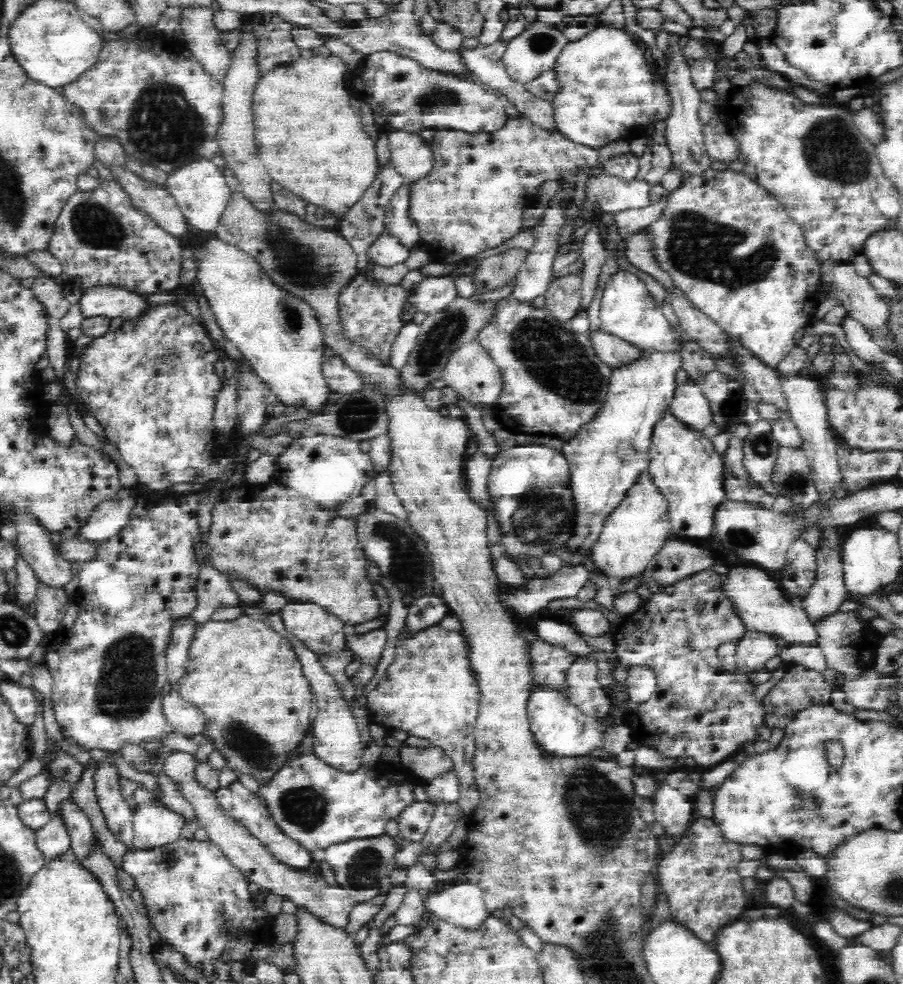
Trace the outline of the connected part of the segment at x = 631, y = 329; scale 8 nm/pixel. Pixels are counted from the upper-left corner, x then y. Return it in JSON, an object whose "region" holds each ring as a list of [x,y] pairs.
{"region":[[[619,270],[610,276],[606,281],[603,290],[599,318],[601,320],[600,329],[602,331],[607,332],[612,336],[617,336],[639,349],[660,349],[660,351],[671,351],[676,347],[680,347],[679,344],[675,344],[673,332],[671,332],[671,328],[669,328],[670,325],[662,313],[662,306],[659,306],[658,303],[656,303],[654,297],[652,297],[648,289],[646,289],[644,281],[642,281],[642,279],[635,273]]]}

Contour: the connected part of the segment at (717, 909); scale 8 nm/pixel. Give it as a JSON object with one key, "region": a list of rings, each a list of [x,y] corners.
{"region":[[[695,816],[674,848],[660,855],[655,869],[659,887],[666,894],[671,920],[681,924],[699,940],[713,945],[715,936],[731,921],[741,918],[749,908],[743,879],[735,871],[740,859],[740,845],[728,842],[712,819]]]}

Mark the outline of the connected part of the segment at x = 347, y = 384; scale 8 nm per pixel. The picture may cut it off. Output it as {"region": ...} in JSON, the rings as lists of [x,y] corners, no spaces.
{"region":[[[338,355],[324,358],[320,370],[321,378],[330,393],[336,392],[340,396],[346,396],[358,392],[363,387],[358,375],[346,367]]]}

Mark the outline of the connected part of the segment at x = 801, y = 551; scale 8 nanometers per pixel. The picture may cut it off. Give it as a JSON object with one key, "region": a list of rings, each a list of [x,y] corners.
{"region":[[[796,538],[787,550],[780,586],[787,594],[806,596],[815,579],[815,548],[806,538]]]}

